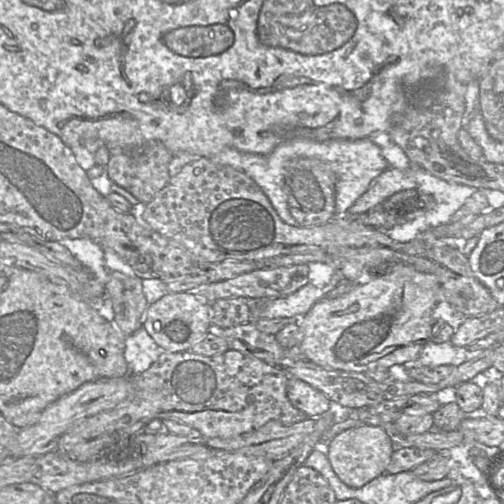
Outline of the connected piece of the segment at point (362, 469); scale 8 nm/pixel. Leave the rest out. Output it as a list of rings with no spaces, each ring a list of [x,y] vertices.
[[[362,425],[337,434],[326,446],[325,452],[332,469],[347,486],[361,488],[386,473],[396,446],[381,426]]]

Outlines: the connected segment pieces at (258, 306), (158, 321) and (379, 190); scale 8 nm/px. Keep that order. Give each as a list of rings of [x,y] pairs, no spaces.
[[[335,273],[329,283],[315,286],[308,282],[296,292],[278,299],[250,299],[252,321],[255,319],[303,317],[312,306],[323,299],[342,280],[341,273]]]
[[[193,292],[168,293],[148,306],[143,326],[164,352],[187,351],[210,330],[213,330],[211,304],[204,297],[197,296]]]
[[[389,166],[349,208],[346,217],[366,213],[391,195],[408,189],[417,189],[412,172]]]

